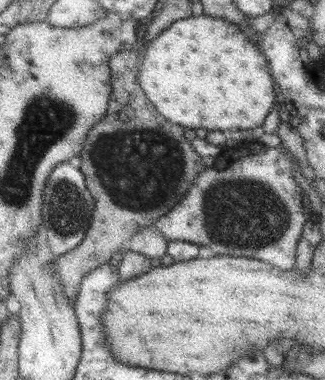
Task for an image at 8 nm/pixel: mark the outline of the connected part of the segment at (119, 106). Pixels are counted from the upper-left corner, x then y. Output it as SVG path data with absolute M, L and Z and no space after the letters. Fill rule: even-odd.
M121 50L108 57L108 68L111 76L111 94L107 111L86 133L80 153L75 163L84 175L85 187L94 199L91 214L91 227L86 231L81 243L68 253L51 260L58 282L63 288L66 298L73 302L80 288L82 277L97 269L102 263L109 261L118 251L127 249L127 241L141 227L153 226L154 221L165 215L185 195L198 173L208 167L201 162L201 157L193 150L191 144L183 137L183 129L165 121L165 117L157 115L153 105L149 105L147 97L137 82L139 55L137 51Z

